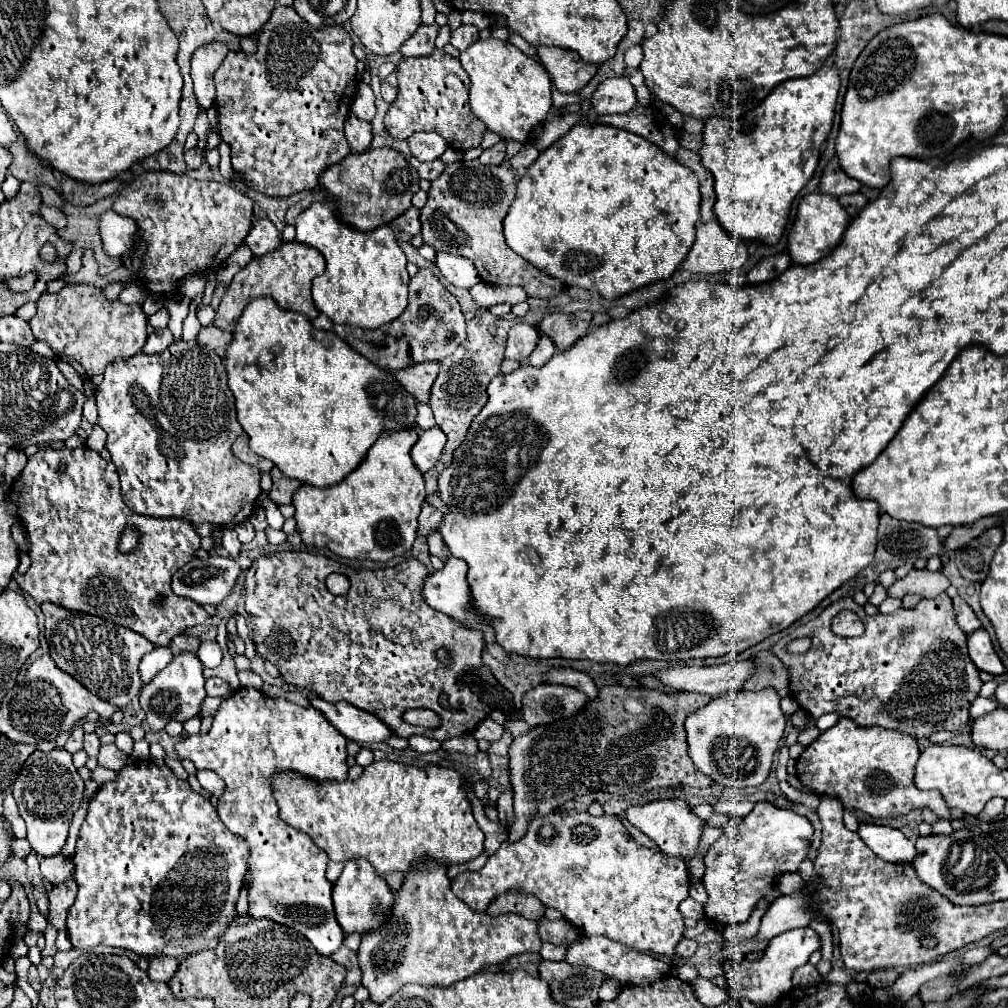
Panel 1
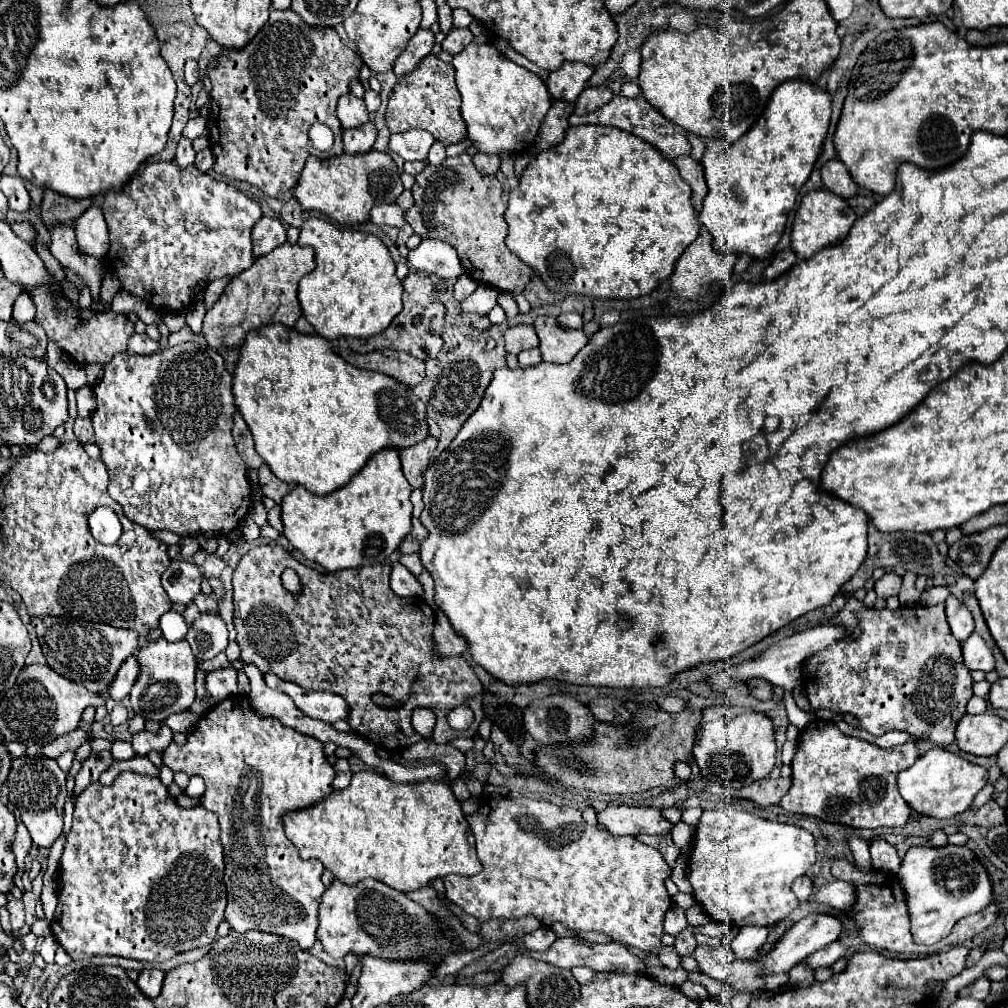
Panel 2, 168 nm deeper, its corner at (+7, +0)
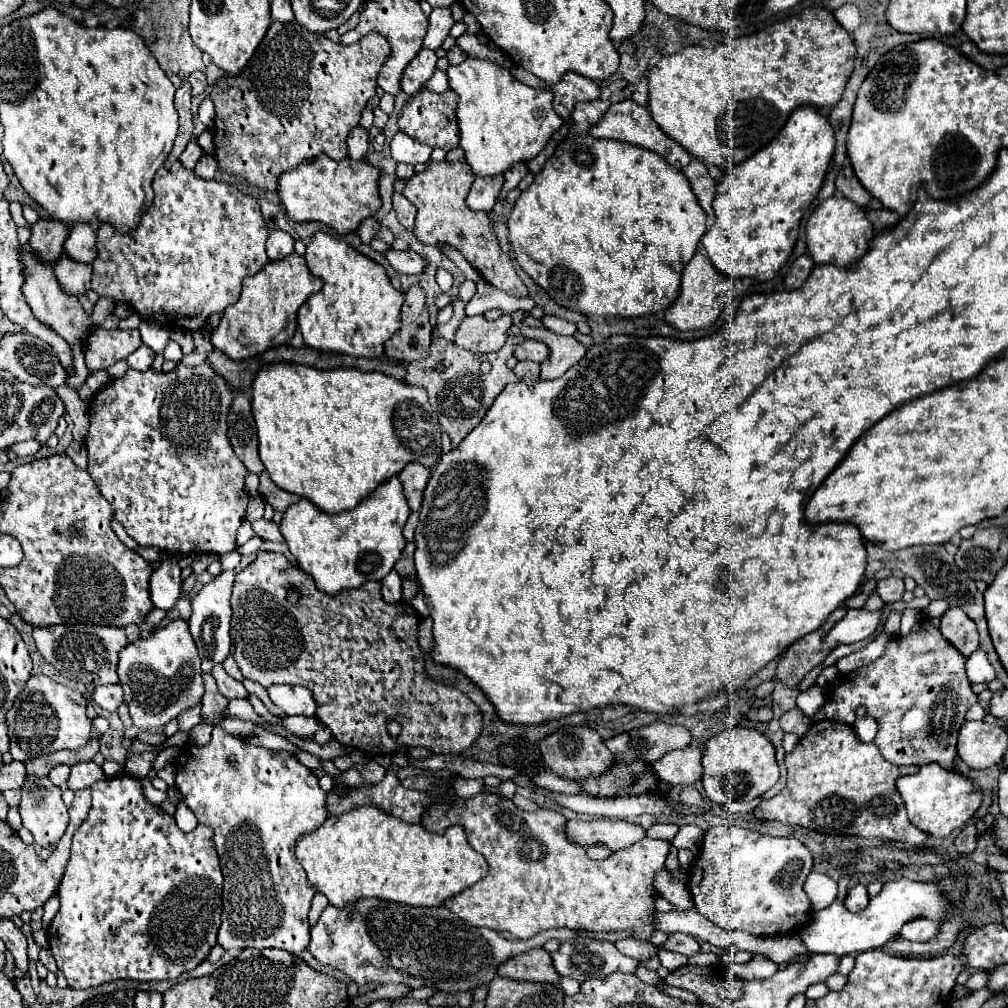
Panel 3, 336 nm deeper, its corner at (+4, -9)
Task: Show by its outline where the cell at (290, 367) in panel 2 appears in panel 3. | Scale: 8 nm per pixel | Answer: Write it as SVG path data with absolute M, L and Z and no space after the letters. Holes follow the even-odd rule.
M270 363L254 377L252 415L258 429L260 459L272 481L280 489L310 499L326 513L354 509L374 487L398 475L406 463L418 461L426 467L434 467L440 455L442 427L432 413L426 391L376 371L318 371L306 365Z

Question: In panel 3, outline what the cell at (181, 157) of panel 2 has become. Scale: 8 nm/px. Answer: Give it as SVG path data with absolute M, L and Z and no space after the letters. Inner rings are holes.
M188 143L186 149L182 151L180 155L180 163L186 167L186 169L194 169L194 165L198 163L198 159L202 157L202 147L198 143Z

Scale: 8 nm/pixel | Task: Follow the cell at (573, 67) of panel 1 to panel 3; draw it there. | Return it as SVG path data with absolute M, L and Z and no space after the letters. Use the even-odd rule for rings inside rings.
M566 73L566 75L562 75L560 81L550 85L550 91L554 93L554 103L552 103L554 111L564 121L570 119L576 103L580 103L580 101L592 101L592 99L600 97L598 85L592 79L582 77L578 73Z

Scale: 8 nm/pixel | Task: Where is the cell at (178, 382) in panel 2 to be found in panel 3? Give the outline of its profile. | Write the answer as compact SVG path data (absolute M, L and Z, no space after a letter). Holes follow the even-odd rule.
M202 363L196 367L186 367L186 365L176 365L174 371L164 373L164 371L134 371L128 369L124 377L114 379L112 383L108 383L104 389L100 389L90 405L90 429L88 429L88 437L84 441L86 451L88 451L88 471L94 477L94 481L100 487L100 493L110 501L110 505L116 511L116 519L124 525L126 533L138 541L140 545L152 545L158 547L164 553L216 553L216 555L224 555L226 551L232 551L236 547L236 529L242 525L244 515L246 515L246 505L248 505L248 495L244 491L244 475L248 473L244 463L234 455L232 445L228 441L228 411L232 405L234 393L230 389L230 385L226 385L226 381L222 381L222 377L218 377L218 373L214 373L214 369L210 369L210 365Z

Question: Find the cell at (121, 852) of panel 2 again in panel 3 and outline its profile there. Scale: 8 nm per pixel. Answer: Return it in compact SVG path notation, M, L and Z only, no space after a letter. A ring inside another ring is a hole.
M118 775L118 777L106 777L96 781L92 787L92 809L86 817L86 821L78 827L78 831L72 837L72 849L70 849L70 859L66 863L60 887L58 887L58 897L60 897L60 909L48 929L48 943L50 951L58 963L58 969L68 979L68 985L72 989L86 989L92 985L102 985L114 979L136 979L136 981L160 981L160 979L176 979L178 975L192 971L198 967L208 955L210 949L216 945L216 933L220 929L220 913L222 913L222 871L220 871L220 861L218 853L214 849L214 831L206 825L198 825L194 831L184 833L178 829L176 819L168 813L164 813L158 805L152 805L138 779L130 775Z

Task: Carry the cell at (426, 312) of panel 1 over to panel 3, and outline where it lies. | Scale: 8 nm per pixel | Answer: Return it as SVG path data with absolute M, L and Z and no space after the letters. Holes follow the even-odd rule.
M420 285L406 291L402 305L402 327L384 345L384 355L394 361L424 361L430 355L432 325L426 307L426 293Z

